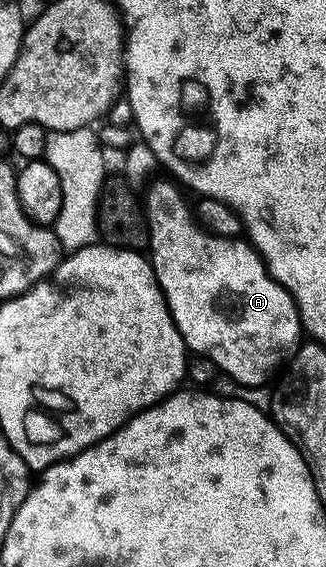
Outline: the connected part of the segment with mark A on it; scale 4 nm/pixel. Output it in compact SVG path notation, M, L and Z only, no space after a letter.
M172 186L161 189L158 201L164 205L160 212L162 240L151 239L148 254L172 320L186 341L187 351L210 358L223 375L240 385L265 387L269 378L294 357L304 334L294 297L267 272L266 263L249 241L223 238L203 229L192 217L191 207L189 210L185 200L177 194L177 189Z

